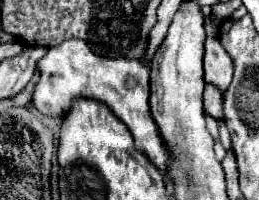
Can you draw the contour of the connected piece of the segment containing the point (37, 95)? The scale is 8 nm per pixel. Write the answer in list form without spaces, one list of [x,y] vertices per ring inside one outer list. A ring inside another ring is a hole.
[[[67,40],[59,46],[49,48],[49,52],[37,62],[39,80],[31,94],[31,104],[47,116],[63,116],[73,98],[85,96],[99,100],[111,108],[111,112],[129,128],[135,146],[149,156],[149,160],[167,178],[167,150],[163,150],[163,138],[157,130],[155,120],[149,110],[149,68],[139,60],[127,58],[103,58],[89,50],[81,40]]]

